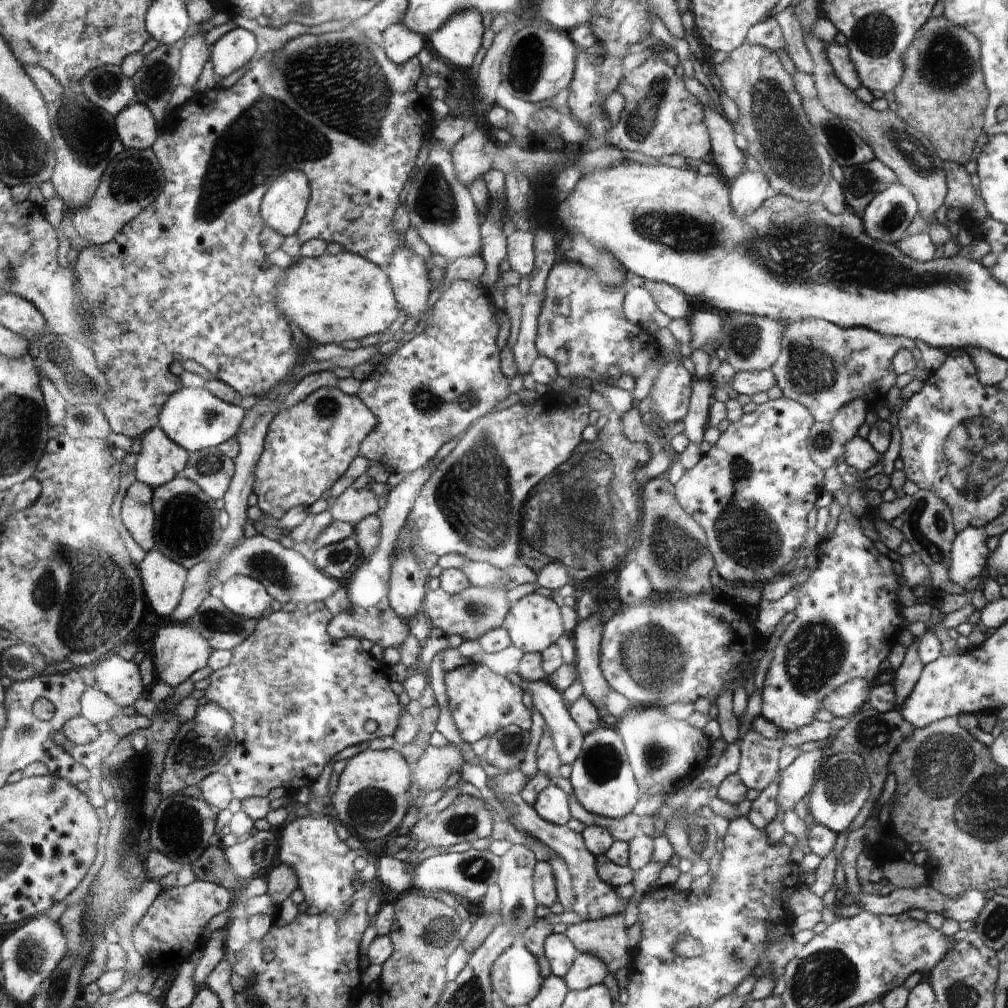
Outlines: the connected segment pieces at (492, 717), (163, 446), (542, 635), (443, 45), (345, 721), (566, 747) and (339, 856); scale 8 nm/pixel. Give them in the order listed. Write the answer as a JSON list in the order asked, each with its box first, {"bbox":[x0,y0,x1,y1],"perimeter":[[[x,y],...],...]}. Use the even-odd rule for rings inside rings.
[{"bbox":[444,663,532,744],"perimeter":[[[464,663],[451,671],[445,671],[444,682],[448,704],[452,712],[452,722],[458,728],[460,738],[468,744],[496,735],[501,728],[519,726],[529,732],[532,726],[530,710],[522,702],[524,690],[512,684],[506,677],[492,672],[481,663]]]},{"bbox":[136,426,192,489],"perimeter":[[[161,426],[142,437],[142,451],[136,465],[138,480],[155,489],[172,482],[189,467],[192,453]]]},{"bbox":[506,593,564,653],"perimeter":[[[530,593],[510,604],[510,616],[506,616],[506,628],[510,628],[509,637],[516,648],[523,653],[541,653],[548,650],[552,644],[564,634],[560,607],[550,598],[536,593]]]},{"bbox":[427,8,482,68],"perimeter":[[[474,8],[457,12],[444,27],[427,39],[427,46],[435,56],[454,68],[470,68],[482,42],[482,16]]]},{"bbox":[206,608,407,800],"perimeter":[[[302,608],[271,610],[258,619],[254,632],[234,648],[232,664],[212,676],[212,686],[206,694],[218,700],[236,720],[238,750],[224,773],[231,780],[238,800],[267,797],[274,789],[286,788],[291,796],[294,790],[310,788],[318,780],[322,768],[340,750],[394,736],[400,728],[407,707],[402,706],[398,696],[390,690],[386,665],[366,654],[360,639],[332,640],[328,632],[330,618],[326,608],[312,613],[302,612]],[[368,720],[378,724],[375,732],[365,730]]]},{"bbox":[520,676,584,764],"perimeter":[[[520,676],[520,679],[522,688],[532,696],[534,708],[542,714],[542,718],[545,720],[545,726],[548,726],[550,732],[552,732],[552,740],[554,740],[554,746],[556,746],[556,752],[558,752],[560,762],[562,764],[573,764],[580,752],[584,735],[576,722],[572,720],[568,712],[568,703],[563,700],[563,694],[544,679],[538,681],[524,680],[522,676]]]},{"bbox":[278,817,376,919],"perimeter":[[[325,817],[298,818],[278,830],[278,863],[288,864],[304,894],[304,901],[322,914],[332,914],[339,919],[348,911],[354,895],[352,882],[360,878],[364,882],[376,876],[376,858],[366,849],[350,850],[334,832],[334,824]]]}]

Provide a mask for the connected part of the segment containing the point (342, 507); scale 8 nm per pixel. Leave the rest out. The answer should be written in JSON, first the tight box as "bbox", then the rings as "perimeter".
{"bbox":[328,472,378,524],"perimeter":[[[368,472],[359,476],[348,490],[336,497],[328,509],[334,521],[358,524],[366,516],[378,515],[378,497],[370,487],[372,478]]]}

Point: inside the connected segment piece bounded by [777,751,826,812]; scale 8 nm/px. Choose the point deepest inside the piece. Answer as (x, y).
(797, 779)

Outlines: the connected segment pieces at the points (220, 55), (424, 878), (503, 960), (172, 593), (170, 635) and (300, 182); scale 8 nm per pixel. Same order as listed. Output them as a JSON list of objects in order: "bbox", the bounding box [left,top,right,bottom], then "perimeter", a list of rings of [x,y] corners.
[{"bbox":[213,27,256,78],"perimeter":[[[236,27],[225,34],[213,47],[213,62],[217,78],[226,78],[246,65],[256,54],[254,34],[244,28]]]},{"bbox":[414,850,501,902],"perimeter":[[[468,850],[462,854],[440,854],[428,858],[424,864],[420,864],[418,874],[414,878],[414,884],[418,888],[426,888],[426,892],[450,892],[462,898],[468,898],[470,902],[478,902],[484,894],[486,888],[498,882],[498,868],[501,860],[498,855],[486,850]]]},{"bbox":[490,945,544,1007],"perimeter":[[[525,945],[506,948],[496,958],[490,978],[495,994],[511,1007],[532,1002],[544,982],[534,954]]]},{"bbox":[142,552,188,616],"perimeter":[[[150,552],[144,559],[142,574],[146,580],[147,596],[156,614],[173,616],[182,604],[188,580],[188,569],[162,552]]]},{"bbox":[153,622,215,688],"perimeter":[[[189,622],[158,626],[153,636],[156,636],[153,639],[156,644],[154,658],[158,679],[172,684],[174,688],[180,686],[185,680],[190,680],[190,676],[194,676],[198,670],[206,668],[215,651],[210,639],[207,639],[202,632],[198,632]]]},{"bbox":[261,171,312,236],"perimeter":[[[298,171],[282,173],[282,176],[278,176],[278,180],[274,180],[270,190],[264,193],[264,200],[261,203],[261,217],[264,224],[274,228],[280,236],[296,235],[305,220],[311,196],[312,186],[305,173]]]}]

